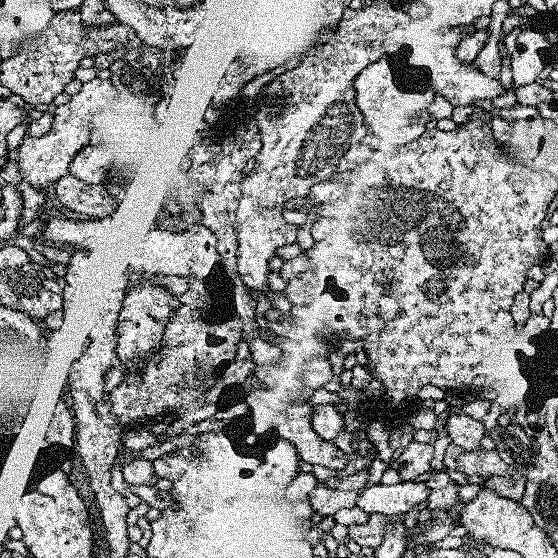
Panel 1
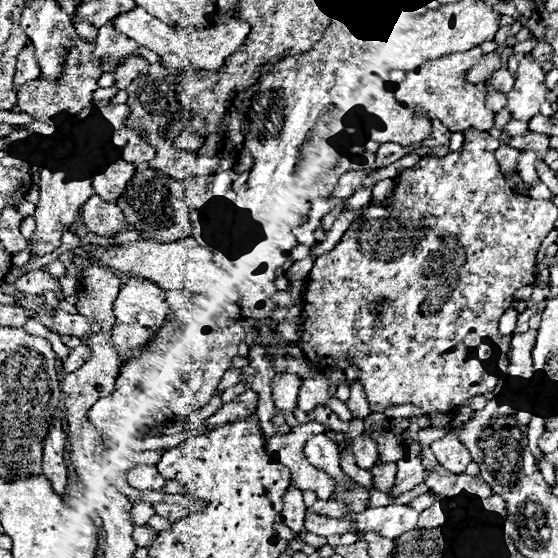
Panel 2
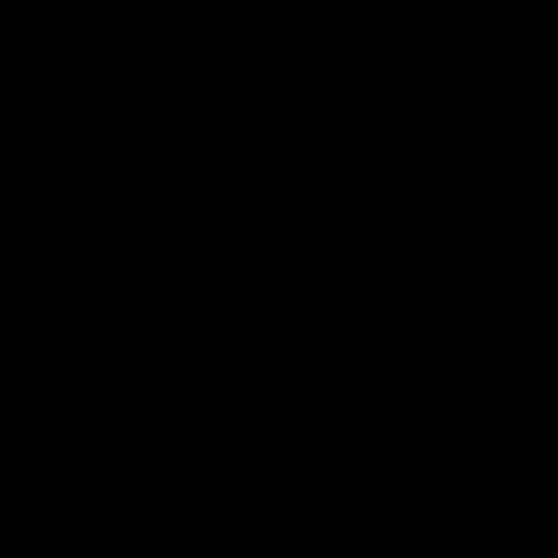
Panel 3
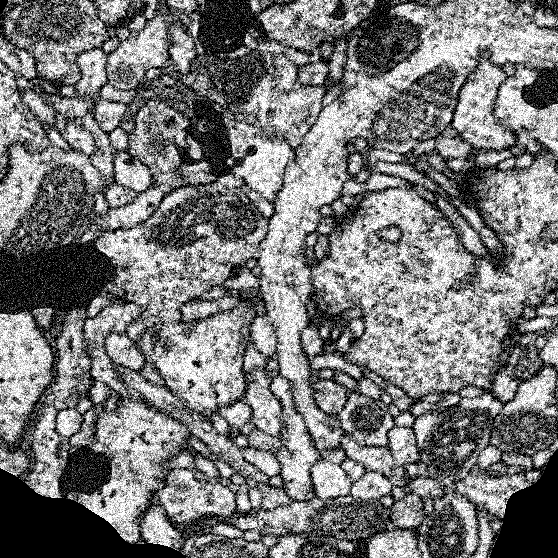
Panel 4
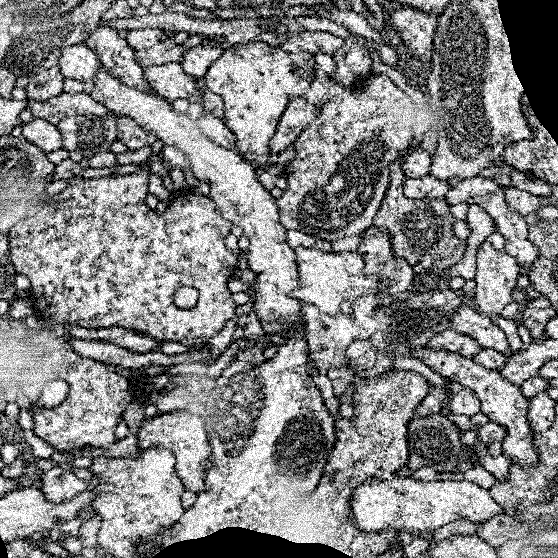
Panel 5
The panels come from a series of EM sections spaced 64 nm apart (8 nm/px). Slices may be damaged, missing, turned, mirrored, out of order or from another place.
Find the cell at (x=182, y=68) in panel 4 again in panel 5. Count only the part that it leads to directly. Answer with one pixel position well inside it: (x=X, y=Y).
(x=468, y=322)

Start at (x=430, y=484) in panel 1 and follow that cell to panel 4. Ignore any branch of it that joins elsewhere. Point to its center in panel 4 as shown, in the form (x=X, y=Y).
(x=354, y=470)

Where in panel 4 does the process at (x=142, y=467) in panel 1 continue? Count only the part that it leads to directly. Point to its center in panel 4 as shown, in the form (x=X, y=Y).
(x=122, y=351)

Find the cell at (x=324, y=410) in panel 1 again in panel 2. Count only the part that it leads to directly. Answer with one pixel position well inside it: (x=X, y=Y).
(x=320, y=450)

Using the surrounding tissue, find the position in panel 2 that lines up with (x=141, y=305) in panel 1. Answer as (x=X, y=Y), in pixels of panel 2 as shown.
(x=132, y=318)

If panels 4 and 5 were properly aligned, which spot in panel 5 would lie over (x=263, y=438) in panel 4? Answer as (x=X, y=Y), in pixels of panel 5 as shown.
(x=162, y=55)

